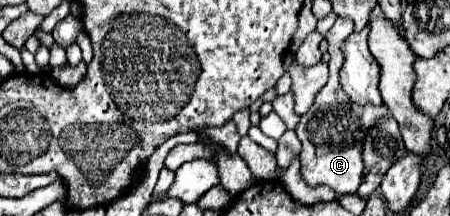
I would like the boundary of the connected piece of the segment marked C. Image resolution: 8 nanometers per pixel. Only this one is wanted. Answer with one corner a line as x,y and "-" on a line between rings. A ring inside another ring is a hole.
337,19
335,25
329,29
325,39
329,41
329,81
327,85
317,93
315,103
311,109
301,117
295,133
299,141
303,143
299,161
301,161
301,175
307,185
329,185
339,197
347,193
355,193
361,175
363,175
363,159
361,159
361,147
367,127
373,127
381,117
389,115
387,107
371,107
371,105
357,105
353,103
339,85
339,69
343,67
343,51
341,45
347,39
347,35
353,33
353,21
351,19
-
349,129
349,143
341,143
343,133

